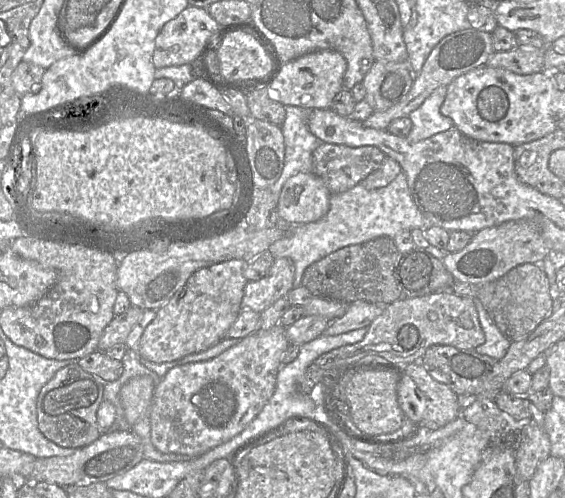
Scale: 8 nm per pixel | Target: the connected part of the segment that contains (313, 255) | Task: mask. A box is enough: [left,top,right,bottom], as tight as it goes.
[268,171,430,288]

